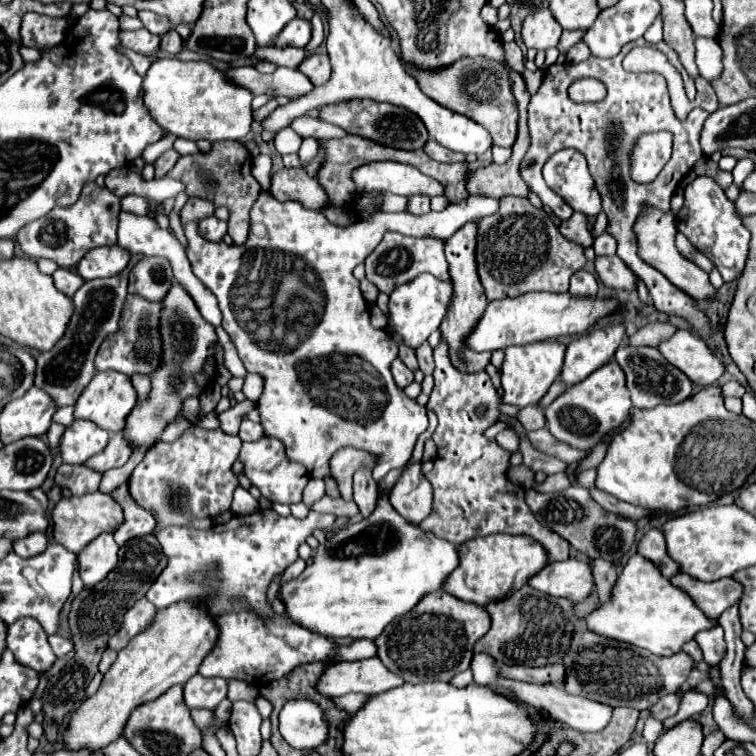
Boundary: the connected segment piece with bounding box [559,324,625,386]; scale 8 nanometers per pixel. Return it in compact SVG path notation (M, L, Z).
M611 324L603 330L591 330L587 334L577 336L567 346L565 364L559 380L563 380L567 386L585 380L591 372L595 372L597 368L611 360L623 338L625 338L623 324Z

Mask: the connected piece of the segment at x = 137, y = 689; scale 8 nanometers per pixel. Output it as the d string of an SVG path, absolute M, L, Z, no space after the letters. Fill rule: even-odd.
M171 604L165 612L157 612L155 620L137 634L127 648L123 648L115 664L103 676L103 682L95 696L87 698L77 712L71 714L69 730L63 734L67 748L101 750L117 740L123 732L125 720L139 704L151 702L165 694L175 684L185 684L197 674L201 660L211 652L217 642L217 620L207 612L197 610L195 604Z

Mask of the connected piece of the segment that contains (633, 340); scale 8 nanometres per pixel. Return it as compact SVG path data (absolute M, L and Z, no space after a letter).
M653 322L653 324L647 324L643 326L641 330L637 330L635 334L631 334L627 338L627 344L629 346L653 346L653 344L659 344L661 340L669 338L677 328L671 326L671 324L661 324L661 322Z

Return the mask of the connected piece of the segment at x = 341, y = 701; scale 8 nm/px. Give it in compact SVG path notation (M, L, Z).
M347 694L347 696L341 696L341 698L335 698L333 704L345 712L355 712L359 710L359 706L363 706L363 702L367 700L367 696L361 696L361 694Z

